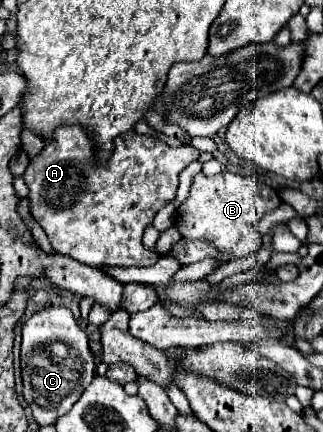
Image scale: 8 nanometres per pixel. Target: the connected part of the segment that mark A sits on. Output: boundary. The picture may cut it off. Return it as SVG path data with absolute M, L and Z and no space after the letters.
M61 125L49 137L41 137L45 147L39 155L29 159L23 179L29 187L29 205L35 221L45 229L53 249L61 255L69 255L85 265L117 265L117 267L149 267L159 255L149 251L141 237L145 225L149 225L155 213L175 197L179 185L179 173L195 159L199 149L193 145L171 147L155 135L137 135L135 131L115 137L115 149L111 157L99 163L95 141L81 125Z

